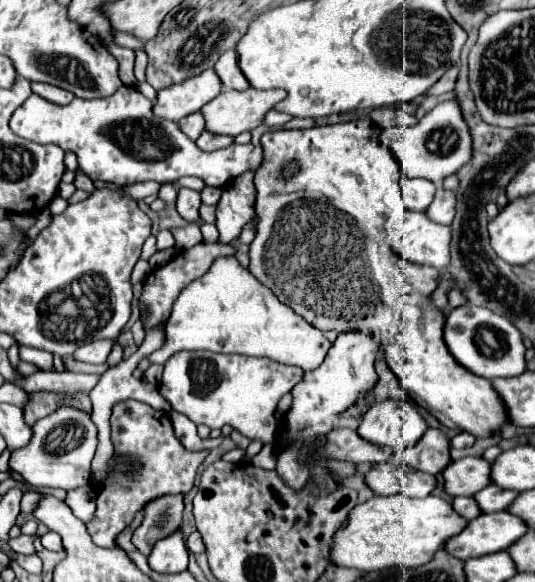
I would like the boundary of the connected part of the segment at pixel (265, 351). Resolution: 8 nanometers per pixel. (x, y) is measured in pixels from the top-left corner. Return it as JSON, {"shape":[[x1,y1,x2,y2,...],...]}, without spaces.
{"shape":[[236,257,216,259,208,273,182,289,164,331,164,345,148,355,152,363,160,365,164,365,178,351,204,349,214,353,268,357,276,363,312,371,324,361,330,349,330,341,322,335,322,331,310,327,288,305,280,303,270,289,258,283,254,275,236,261]]}

